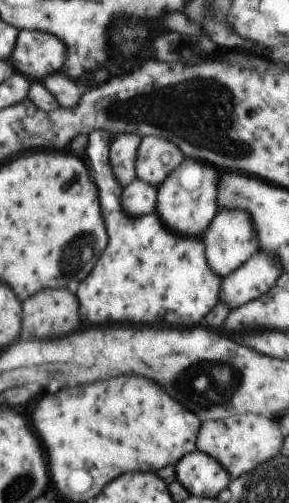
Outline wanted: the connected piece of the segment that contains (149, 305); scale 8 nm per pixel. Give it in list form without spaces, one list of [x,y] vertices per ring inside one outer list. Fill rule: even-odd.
[[[96,129],[88,134],[90,143],[86,149],[86,157],[92,165],[92,169],[98,175],[98,189],[100,189],[100,203],[102,203],[102,215],[108,229],[108,247],[100,257],[100,263],[94,265],[90,275],[78,285],[76,297],[80,301],[80,319],[84,323],[92,325],[104,325],[104,323],[134,323],[134,325],[152,325],[164,329],[170,325],[178,327],[194,327],[203,324],[207,313],[218,303],[221,277],[214,275],[208,267],[206,259],[206,247],[203,241],[198,239],[186,239],[176,237],[170,231],[160,225],[155,212],[146,217],[128,217],[122,209],[121,193],[123,188],[116,181],[109,162],[110,133],[104,129]]]

